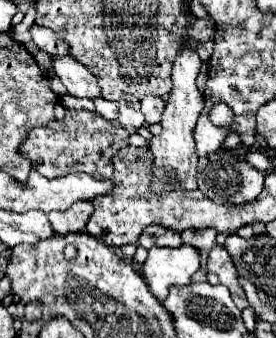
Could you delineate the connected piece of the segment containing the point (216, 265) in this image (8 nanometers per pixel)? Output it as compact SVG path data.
M219 244L213 246L213 250L211 250L209 258L207 258L207 270L213 272L213 274L217 274L219 280L221 280L221 284L231 290L231 296L233 296L233 302L237 304L237 308L245 310L245 308L251 306L249 300L245 300L245 296L243 296L241 284L237 280L235 266L233 266L231 256L227 254L227 250L223 246L219 246Z

